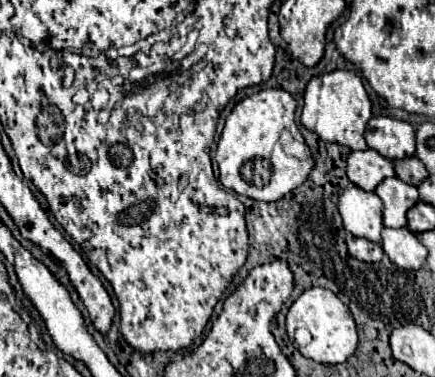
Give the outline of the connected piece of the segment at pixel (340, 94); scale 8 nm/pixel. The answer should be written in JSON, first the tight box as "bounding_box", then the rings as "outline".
{"bounding_box":[301,69,371,149],"outline":[[[337,69],[337,71],[313,77],[305,87],[303,99],[305,99],[305,105],[301,113],[301,123],[309,131],[317,133],[323,141],[339,143],[349,149],[367,149],[363,131],[367,121],[371,119],[371,101],[363,87],[363,81],[353,71]]]}

